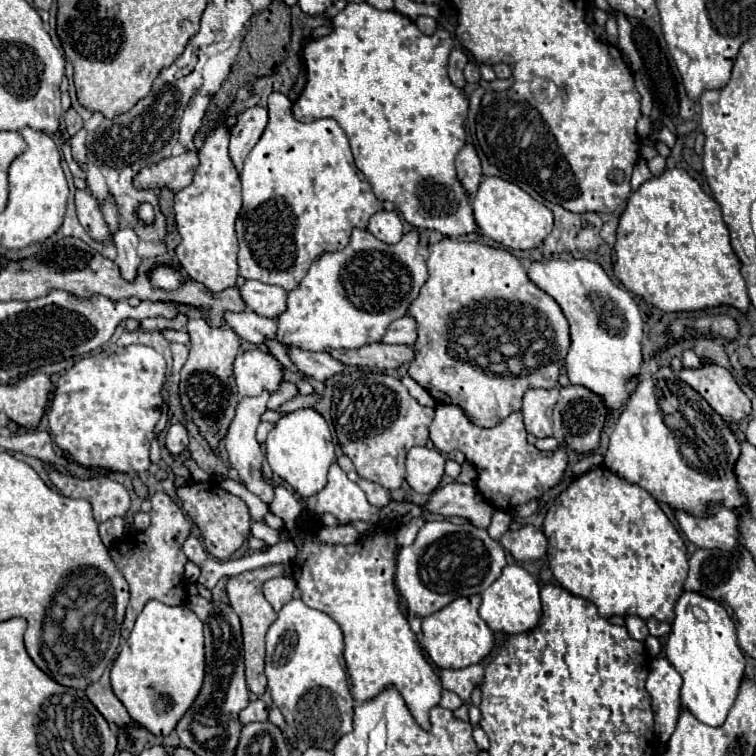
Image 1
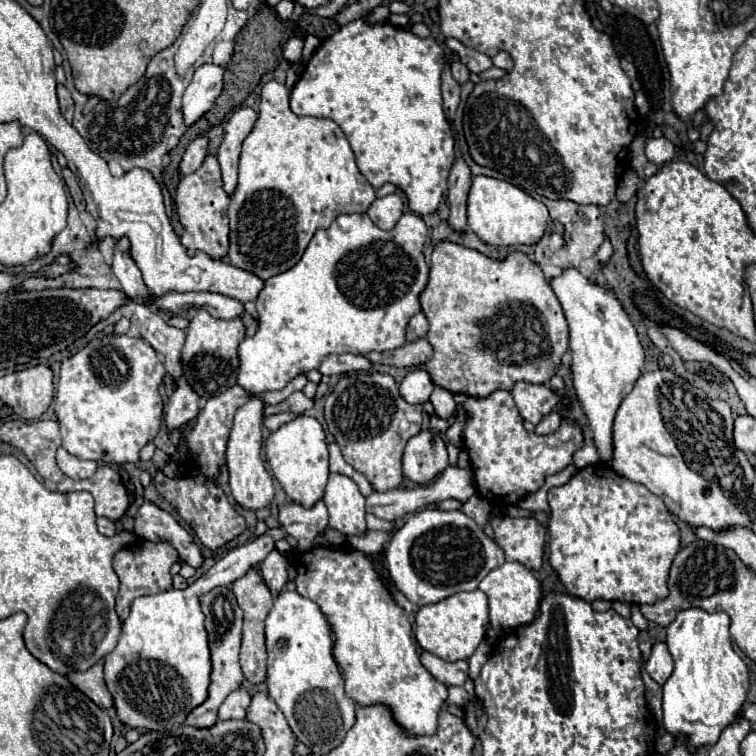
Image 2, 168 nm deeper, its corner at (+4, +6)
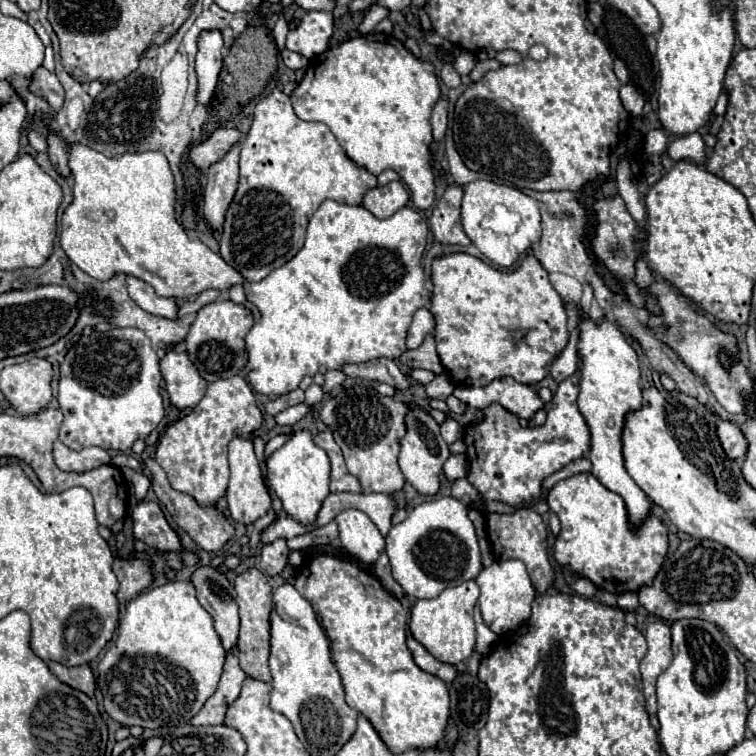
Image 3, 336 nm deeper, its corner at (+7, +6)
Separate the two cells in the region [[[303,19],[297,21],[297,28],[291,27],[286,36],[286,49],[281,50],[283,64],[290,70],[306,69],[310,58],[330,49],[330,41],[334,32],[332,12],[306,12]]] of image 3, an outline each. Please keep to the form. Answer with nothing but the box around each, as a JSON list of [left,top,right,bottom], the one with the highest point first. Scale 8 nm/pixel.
[[286,12,334,59],[280,50,310,71]]

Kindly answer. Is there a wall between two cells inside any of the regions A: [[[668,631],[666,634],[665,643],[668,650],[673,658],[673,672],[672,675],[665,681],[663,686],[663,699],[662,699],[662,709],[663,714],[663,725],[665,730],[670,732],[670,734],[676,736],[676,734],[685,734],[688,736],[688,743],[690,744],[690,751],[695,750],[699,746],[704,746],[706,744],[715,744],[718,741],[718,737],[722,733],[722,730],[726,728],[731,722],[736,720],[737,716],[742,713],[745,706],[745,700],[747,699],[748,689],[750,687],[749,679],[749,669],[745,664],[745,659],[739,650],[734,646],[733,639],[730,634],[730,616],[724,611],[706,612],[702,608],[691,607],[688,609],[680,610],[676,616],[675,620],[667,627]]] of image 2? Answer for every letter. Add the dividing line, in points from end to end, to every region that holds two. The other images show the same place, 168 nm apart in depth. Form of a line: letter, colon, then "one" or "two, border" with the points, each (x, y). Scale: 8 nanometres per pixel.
A: one

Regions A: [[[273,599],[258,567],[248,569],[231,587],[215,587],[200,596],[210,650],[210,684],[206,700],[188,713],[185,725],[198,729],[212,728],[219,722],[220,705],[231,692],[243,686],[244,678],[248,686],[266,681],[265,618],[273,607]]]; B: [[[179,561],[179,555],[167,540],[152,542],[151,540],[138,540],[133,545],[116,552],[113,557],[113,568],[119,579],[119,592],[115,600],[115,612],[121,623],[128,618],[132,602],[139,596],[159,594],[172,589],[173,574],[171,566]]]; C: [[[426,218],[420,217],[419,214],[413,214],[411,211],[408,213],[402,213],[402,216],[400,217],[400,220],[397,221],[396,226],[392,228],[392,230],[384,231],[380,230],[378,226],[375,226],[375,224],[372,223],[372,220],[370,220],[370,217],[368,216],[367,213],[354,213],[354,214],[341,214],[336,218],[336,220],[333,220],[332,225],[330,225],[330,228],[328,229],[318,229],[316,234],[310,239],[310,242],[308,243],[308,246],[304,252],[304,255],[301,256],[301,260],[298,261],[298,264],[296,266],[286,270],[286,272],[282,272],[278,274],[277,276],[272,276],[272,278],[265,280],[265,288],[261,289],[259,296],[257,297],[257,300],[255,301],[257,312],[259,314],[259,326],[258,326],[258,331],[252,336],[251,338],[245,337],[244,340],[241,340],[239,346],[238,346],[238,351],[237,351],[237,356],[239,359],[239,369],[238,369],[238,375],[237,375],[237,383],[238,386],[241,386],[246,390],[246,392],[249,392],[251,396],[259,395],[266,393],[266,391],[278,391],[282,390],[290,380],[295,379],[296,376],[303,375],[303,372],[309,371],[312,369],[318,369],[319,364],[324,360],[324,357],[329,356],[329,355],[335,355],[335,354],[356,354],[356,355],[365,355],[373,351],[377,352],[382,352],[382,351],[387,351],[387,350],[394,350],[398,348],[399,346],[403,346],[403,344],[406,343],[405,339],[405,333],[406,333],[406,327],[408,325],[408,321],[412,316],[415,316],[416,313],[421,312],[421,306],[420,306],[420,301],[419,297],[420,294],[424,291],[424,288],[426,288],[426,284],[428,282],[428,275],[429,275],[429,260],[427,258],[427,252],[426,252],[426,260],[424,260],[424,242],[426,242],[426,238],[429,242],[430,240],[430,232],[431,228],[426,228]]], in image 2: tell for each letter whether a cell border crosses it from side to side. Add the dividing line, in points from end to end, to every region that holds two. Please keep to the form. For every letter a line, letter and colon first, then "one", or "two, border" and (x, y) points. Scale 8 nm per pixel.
A: two, border (231, 587), (231, 591), (242, 612), (242, 635), (239, 643), (238, 663), (244, 677)
B: one
C: one

